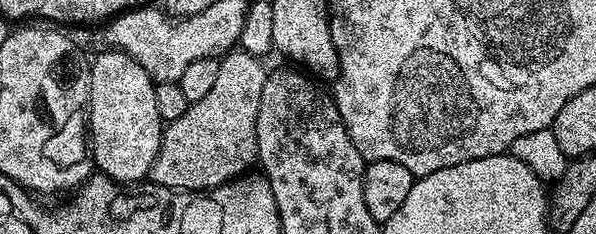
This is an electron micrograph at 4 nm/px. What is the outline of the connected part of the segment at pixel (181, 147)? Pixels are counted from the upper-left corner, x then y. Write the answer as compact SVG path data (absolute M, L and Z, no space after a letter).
M235 48L228 54L221 55L222 67L220 76L216 76L216 84L208 96L190 103L188 112L178 120L165 123L162 132L160 152L156 152L156 160L152 164L148 178L157 186L166 186L169 190L179 192L205 192L217 186L225 186L235 178L245 175L250 165L258 162L258 140L256 126L260 112L260 94L264 92L264 84L268 73L262 67L263 59L257 54L249 54L247 50Z

